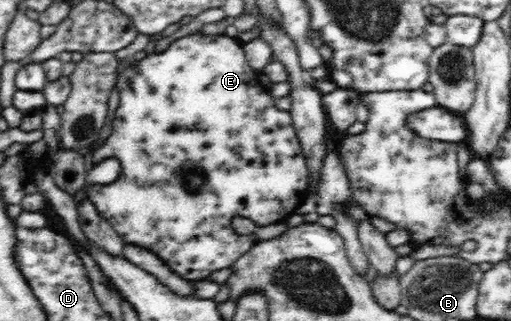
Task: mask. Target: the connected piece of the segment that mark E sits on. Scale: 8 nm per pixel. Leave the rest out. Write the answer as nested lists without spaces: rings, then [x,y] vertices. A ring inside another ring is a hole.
[[[194,33],[182,39],[176,39],[174,43],[170,43],[170,47],[164,53],[154,51],[144,55],[142,59],[127,66],[123,72],[118,74],[115,87],[119,92],[119,106],[112,120],[111,134],[97,150],[90,150],[89,154],[94,166],[104,159],[114,157],[121,163],[121,173],[116,181],[108,182],[106,185],[97,182],[86,184],[84,190],[87,192],[87,199],[94,204],[100,215],[110,222],[111,227],[115,229],[125,244],[150,249],[152,253],[158,255],[158,259],[160,257],[164,259],[163,263],[170,268],[170,271],[188,281],[207,279],[214,271],[231,267],[247,250],[260,241],[256,234],[241,235],[234,231],[232,219],[236,215],[246,217],[256,225],[266,227],[271,223],[284,222],[298,206],[303,204],[308,195],[309,165],[301,149],[300,137],[297,137],[297,130],[293,125],[292,114],[274,105],[275,99],[268,95],[266,89],[260,87],[259,75],[260,72],[248,63],[244,48],[240,47],[238,41],[234,41],[232,36],[218,35],[216,41],[212,41],[212,37]]]

